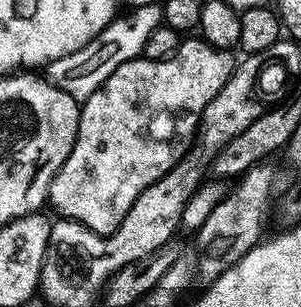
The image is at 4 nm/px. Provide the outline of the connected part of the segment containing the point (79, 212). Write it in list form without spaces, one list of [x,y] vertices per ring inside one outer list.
[[[194,37],[183,38],[177,51],[167,59],[139,57],[120,65],[120,69],[81,104],[74,148],[50,186],[49,206],[54,206],[61,218],[84,225],[97,235],[110,235],[124,221],[136,197],[183,162],[185,155],[182,154],[199,130],[205,107],[224,88],[236,66],[236,59],[230,56],[233,54],[229,50],[213,47],[201,37],[190,38]]]

